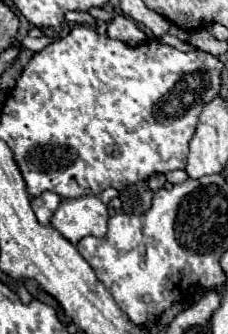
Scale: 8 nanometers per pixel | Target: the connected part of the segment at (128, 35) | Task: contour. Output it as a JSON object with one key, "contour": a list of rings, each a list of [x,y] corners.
{"contour":[[[115,16],[107,24],[107,36],[117,38],[129,46],[137,46],[137,44],[143,44],[147,40],[147,36],[135,26],[135,22],[125,18],[125,16]]]}

